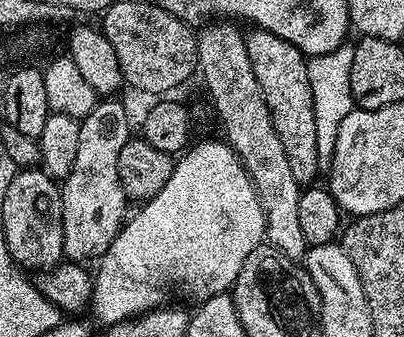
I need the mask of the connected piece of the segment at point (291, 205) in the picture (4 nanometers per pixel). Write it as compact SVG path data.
M216 22L220 23L212 23L209 27L201 26L196 35L198 75L204 78L204 83L208 86L212 107L220 118L221 129L224 130L223 138L242 161L258 193L267 242L287 259L303 260L309 245L306 237L302 237L302 228L298 222L298 201L302 184L294 181L290 161L282 149L282 141L274 130L274 123L270 121L270 111L266 109L258 77L254 77L250 53L244 44L245 36L239 35L231 27L231 22Z

